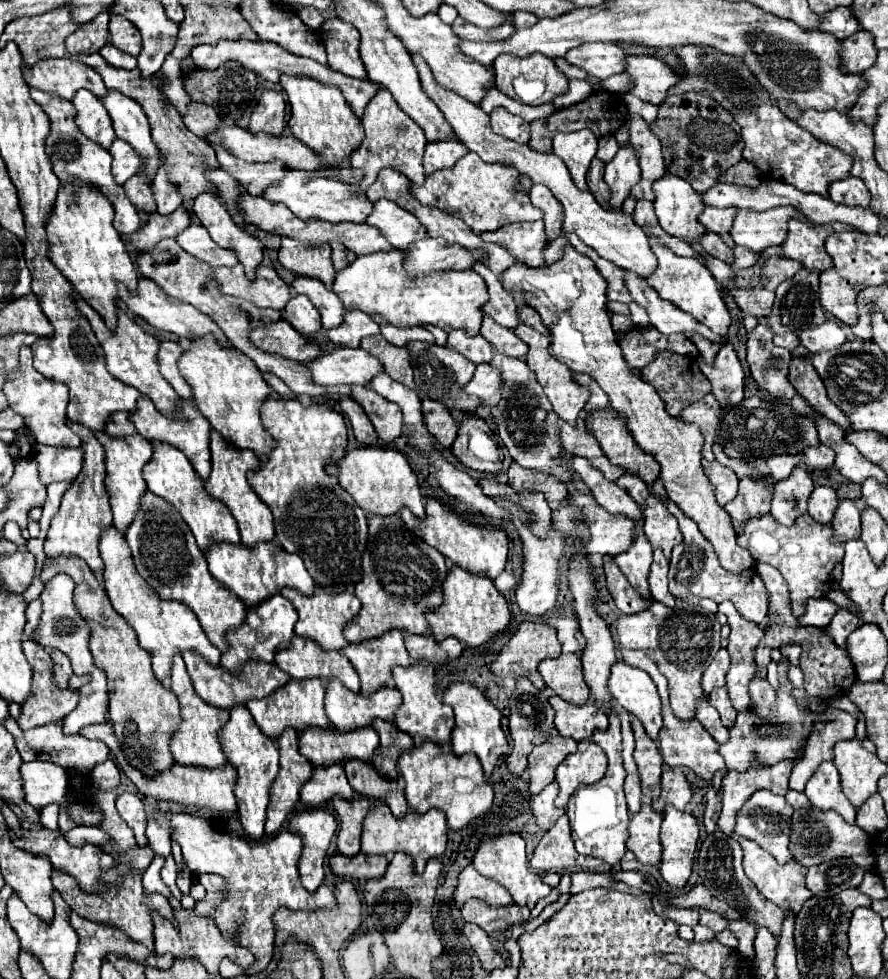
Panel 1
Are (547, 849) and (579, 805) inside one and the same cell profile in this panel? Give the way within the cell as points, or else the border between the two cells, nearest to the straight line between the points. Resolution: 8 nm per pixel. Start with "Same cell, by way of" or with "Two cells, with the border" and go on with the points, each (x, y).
Two cells, with the border (566, 813), (569, 818), (571, 837), (574, 841), (575, 849), (578, 851), (578, 854), (595, 856), (596, 858), (602, 859), (603, 863)

